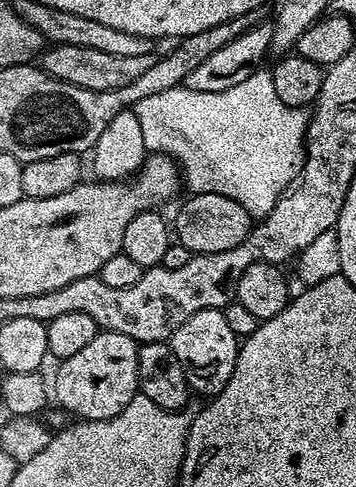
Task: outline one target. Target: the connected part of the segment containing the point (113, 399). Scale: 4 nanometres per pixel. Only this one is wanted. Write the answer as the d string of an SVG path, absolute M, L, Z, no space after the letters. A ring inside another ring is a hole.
M100 330L97 336L87 347L81 348L81 352L74 356L62 359L58 363L59 371L55 374L55 386L53 382L53 398L57 401L58 409L74 416L79 420L96 422L97 420L109 420L129 404L139 393L139 381L137 380L137 352L140 343L134 342L129 336L121 336L121 332L109 332Z

